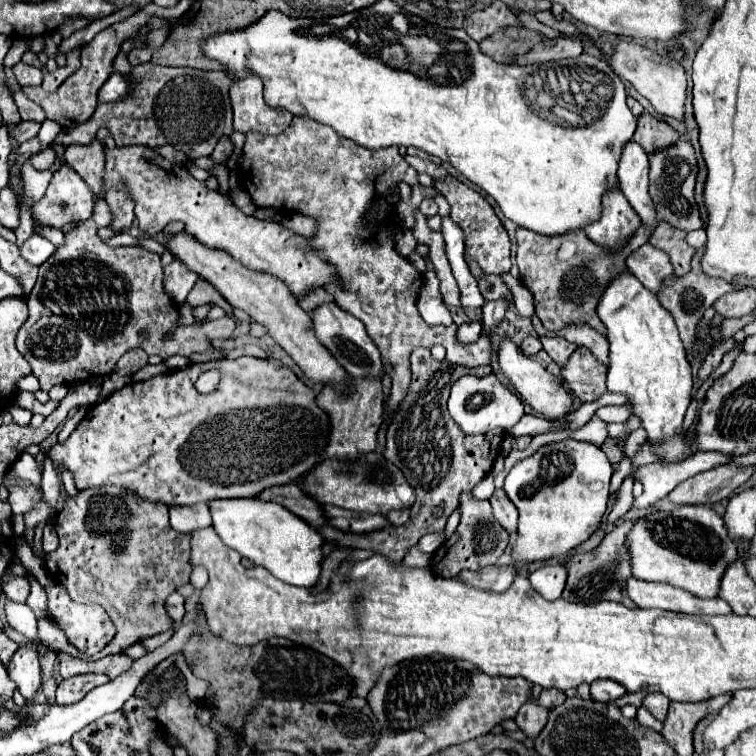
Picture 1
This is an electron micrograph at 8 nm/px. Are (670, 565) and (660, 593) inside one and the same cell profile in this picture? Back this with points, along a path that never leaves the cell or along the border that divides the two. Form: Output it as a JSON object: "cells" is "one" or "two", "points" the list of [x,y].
{"cells":"two","points":[[631,575],[648,582],[671,584],[676,588],[687,590],[690,594],[698,596],[698,598],[712,599],[718,597]]}

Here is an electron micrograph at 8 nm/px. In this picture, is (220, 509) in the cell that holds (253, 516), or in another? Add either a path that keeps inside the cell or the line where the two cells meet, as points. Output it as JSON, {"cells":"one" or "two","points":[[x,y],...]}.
{"cells":"one","points":[[235,514]]}

